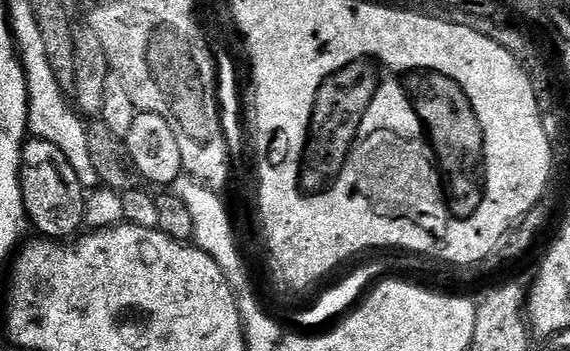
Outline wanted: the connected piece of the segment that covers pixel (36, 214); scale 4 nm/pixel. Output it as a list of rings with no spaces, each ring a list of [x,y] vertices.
[[[35,137],[26,141],[21,149],[21,191],[26,219],[32,229],[33,226],[37,229],[38,235],[50,240],[69,240],[78,233],[77,229],[82,229],[87,190],[81,185],[79,176],[75,176],[71,160],[67,160],[55,144],[47,144],[47,140]]]

